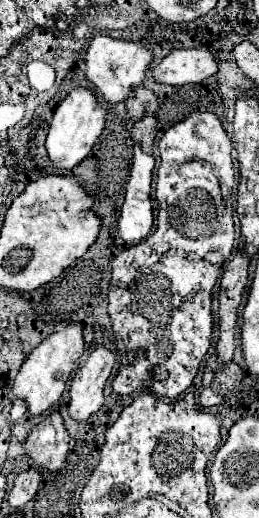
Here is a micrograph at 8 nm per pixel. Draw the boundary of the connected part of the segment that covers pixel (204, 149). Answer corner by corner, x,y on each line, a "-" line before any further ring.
193,113
191,117
187,117
185,121
173,125
163,139
159,141
159,153
161,153
161,165
157,169
157,203
159,203
159,213
157,213
157,229
153,235
149,235
147,239
143,239
141,243
127,246
123,251
113,259
113,279
111,279
111,287
109,287
109,315
113,321
113,331
117,337
117,347
119,347
119,371
113,379
113,391
117,395
129,395
133,391
141,391
145,389
145,383
149,383
149,393
155,397
169,397
175,399
179,397
195,379
197,369
201,359
205,357
205,353
211,347
211,339
213,339
213,313
211,313
211,295
215,289
215,283
221,275
223,263
229,259
231,251
233,251
233,243
235,243
235,225
233,225
233,217
231,217
231,193
233,191
233,159
231,159
231,151
233,151
233,143
227,135
227,131
223,129
221,121
217,119
217,115
213,113

